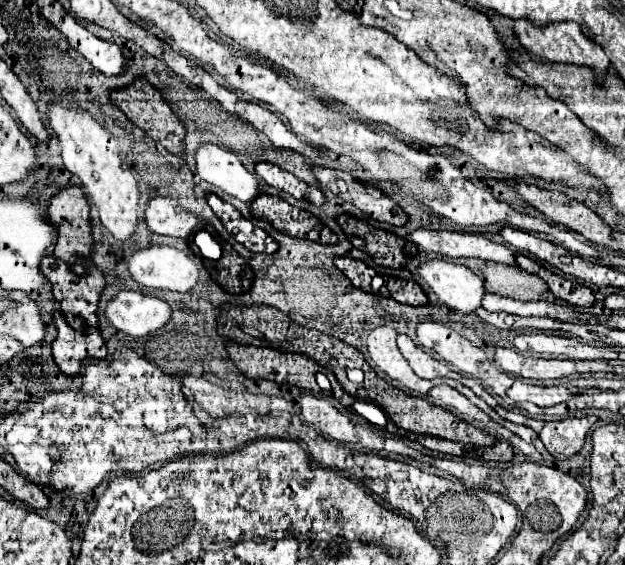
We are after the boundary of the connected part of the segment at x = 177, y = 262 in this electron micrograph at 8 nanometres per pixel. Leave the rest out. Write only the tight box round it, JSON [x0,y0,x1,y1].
[127,245,199,293]

